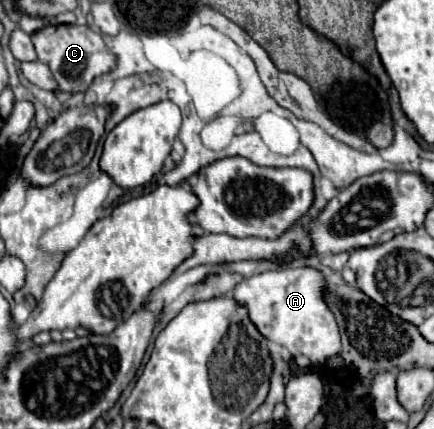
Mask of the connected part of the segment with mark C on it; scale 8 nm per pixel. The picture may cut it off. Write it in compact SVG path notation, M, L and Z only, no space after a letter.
M46 25L32 35L32 41L38 59L50 67L60 91L84 93L96 77L116 69L116 55L108 51L102 35L90 25Z

